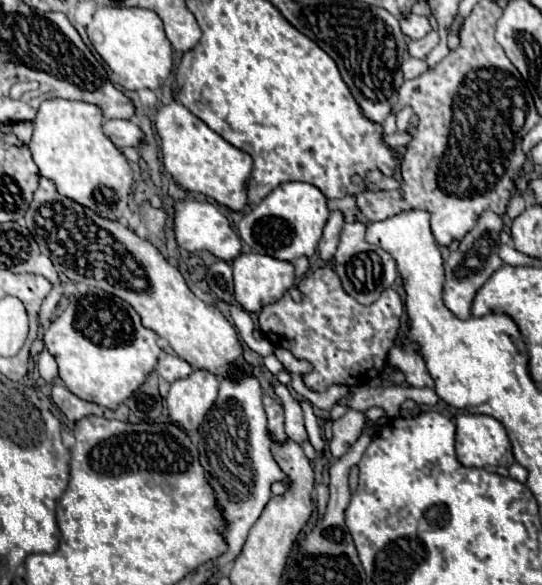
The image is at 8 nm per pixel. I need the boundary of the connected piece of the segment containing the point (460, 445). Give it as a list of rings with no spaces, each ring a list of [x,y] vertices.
[[[461,413],[455,419],[457,435],[455,449],[457,459],[465,467],[503,467],[515,463],[511,453],[509,437],[503,425],[489,415],[469,415]]]

